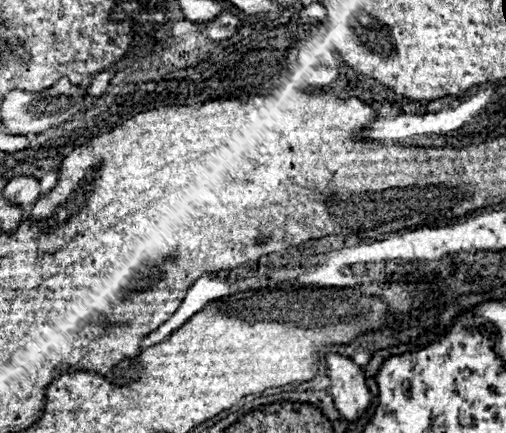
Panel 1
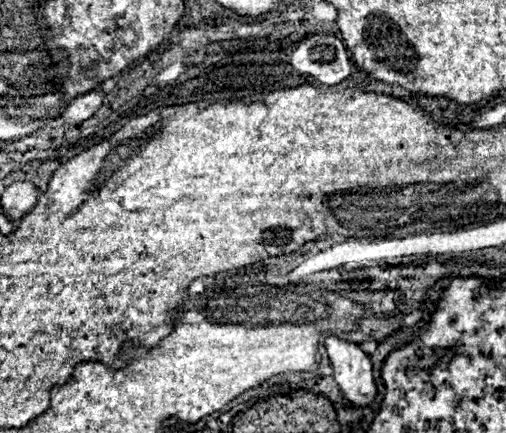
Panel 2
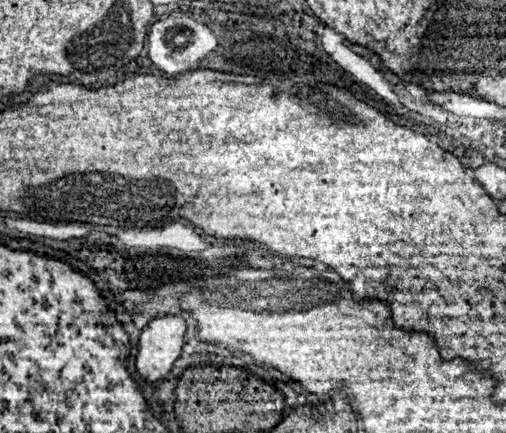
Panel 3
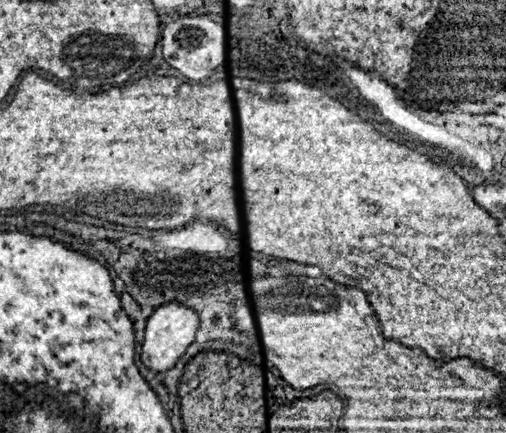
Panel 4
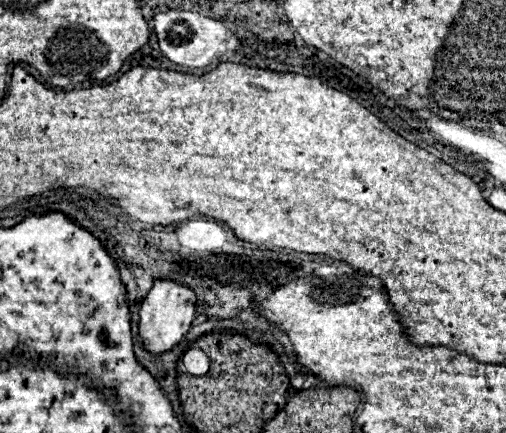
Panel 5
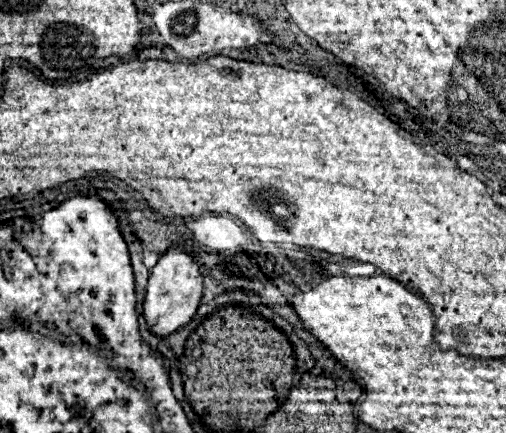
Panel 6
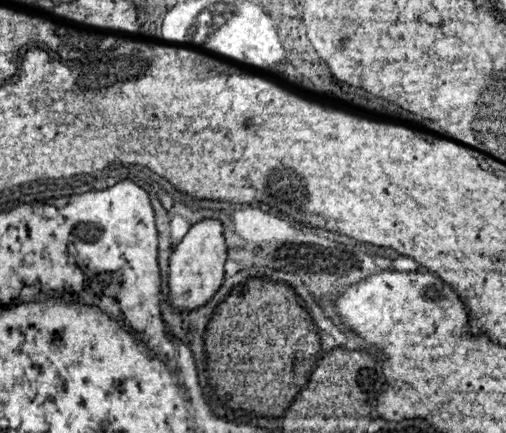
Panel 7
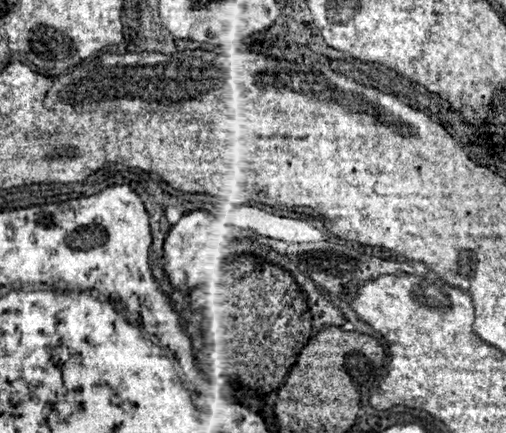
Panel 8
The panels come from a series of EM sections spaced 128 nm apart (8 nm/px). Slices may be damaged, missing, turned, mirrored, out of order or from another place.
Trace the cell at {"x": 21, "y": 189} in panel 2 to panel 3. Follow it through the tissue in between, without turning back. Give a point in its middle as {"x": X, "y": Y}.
{"x": 497, "y": 181}

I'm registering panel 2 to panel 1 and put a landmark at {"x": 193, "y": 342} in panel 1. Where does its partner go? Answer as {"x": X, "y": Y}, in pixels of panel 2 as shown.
{"x": 205, "y": 341}

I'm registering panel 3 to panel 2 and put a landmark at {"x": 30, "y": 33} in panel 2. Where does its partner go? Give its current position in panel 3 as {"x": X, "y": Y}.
{"x": 464, "y": 11}

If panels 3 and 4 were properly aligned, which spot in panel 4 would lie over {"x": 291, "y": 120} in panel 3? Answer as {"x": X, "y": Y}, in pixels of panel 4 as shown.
{"x": 274, "y": 130}

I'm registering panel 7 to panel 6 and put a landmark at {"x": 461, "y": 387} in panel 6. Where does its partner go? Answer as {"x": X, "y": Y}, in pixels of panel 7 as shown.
{"x": 475, "y": 387}

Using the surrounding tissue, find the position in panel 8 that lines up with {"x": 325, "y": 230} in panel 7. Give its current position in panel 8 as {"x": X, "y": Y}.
{"x": 307, "y": 236}

